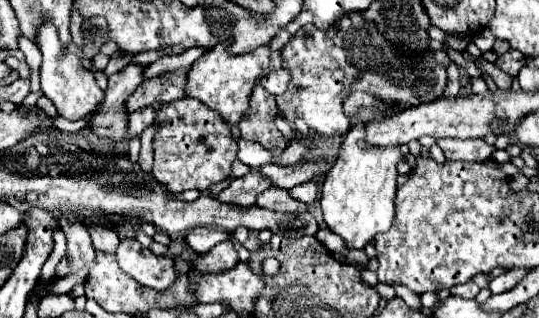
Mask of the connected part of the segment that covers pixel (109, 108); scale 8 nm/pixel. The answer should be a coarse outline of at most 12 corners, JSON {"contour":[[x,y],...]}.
{"contour":[[129,65],[109,77],[103,109],[87,125],[97,137],[121,141],[125,103],[145,67]]}

